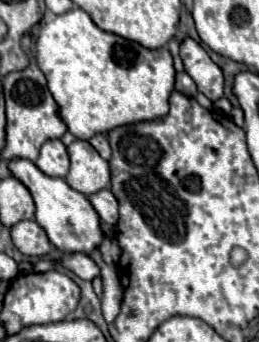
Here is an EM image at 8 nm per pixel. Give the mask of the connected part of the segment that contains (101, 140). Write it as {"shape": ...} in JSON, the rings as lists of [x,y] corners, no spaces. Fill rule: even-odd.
{"shape":[[[95,135],[89,143],[95,147],[95,151],[97,151],[103,159],[107,159],[107,161],[109,161],[109,157],[111,157],[111,147],[109,147],[107,137],[103,137],[103,135]]]}

